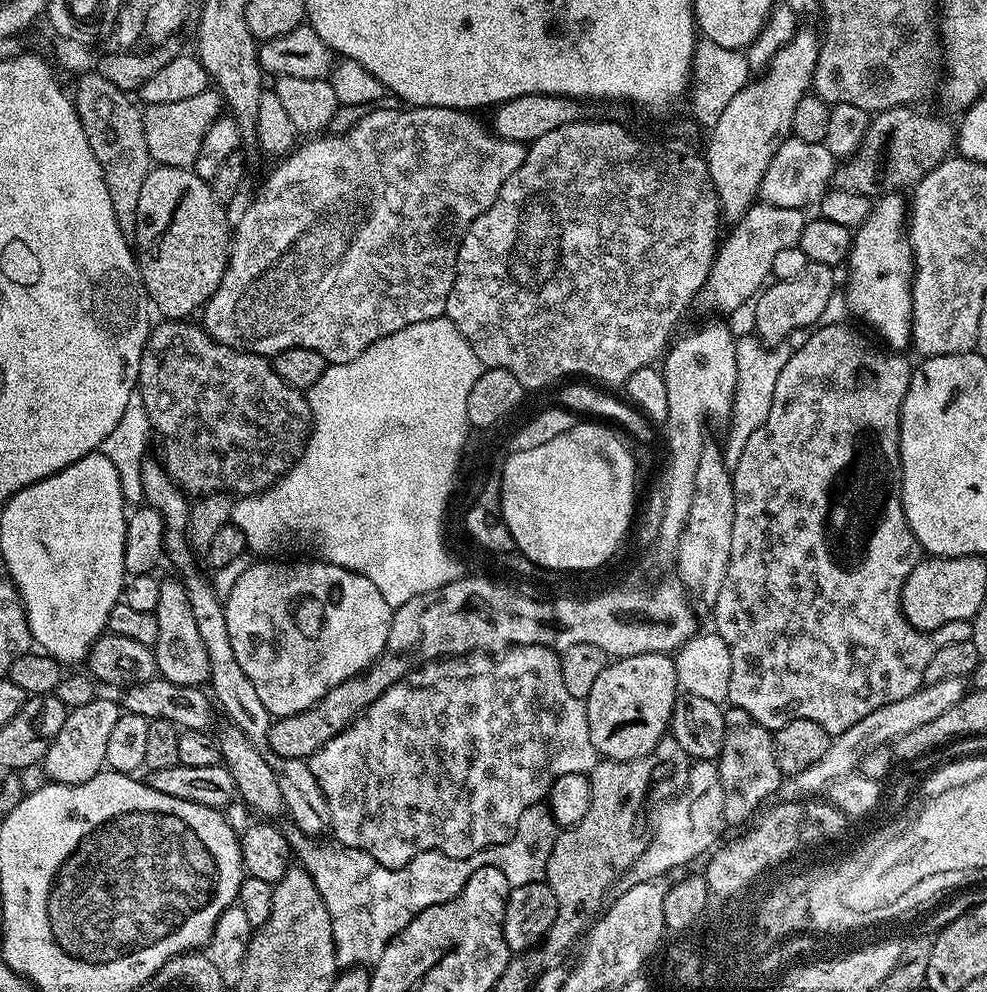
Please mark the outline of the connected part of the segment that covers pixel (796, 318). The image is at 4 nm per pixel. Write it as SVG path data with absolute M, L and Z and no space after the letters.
M810 262L806 270L798 274L798 278L769 283L754 300L756 309L752 312L752 320L756 323L755 335L765 345L780 346L776 344L782 343L787 336L795 337L819 325L822 313L830 303L830 298L837 295L836 275L838 275L837 269Z

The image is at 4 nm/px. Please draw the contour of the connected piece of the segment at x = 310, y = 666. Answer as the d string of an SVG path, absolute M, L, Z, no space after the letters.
M252 562L249 568L235 582L229 596L222 601L226 614L226 630L230 630L230 643L234 646L234 654L238 657L238 663L242 666L246 678L254 685L258 698L262 698L262 706L274 718L298 714L314 702L318 702L331 688L338 686L338 682L346 682L346 678L354 678L359 672L370 667L378 654L382 654L382 646L386 646L386 634L390 634L390 622L392 621L393 608L388 605L386 598L370 582L370 578L354 574L342 566L334 566L327 562L315 562L316 564L258 564Z

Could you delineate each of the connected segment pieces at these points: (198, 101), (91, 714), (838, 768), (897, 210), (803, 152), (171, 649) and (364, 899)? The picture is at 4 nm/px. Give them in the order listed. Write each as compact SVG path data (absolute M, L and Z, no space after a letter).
M209 90L197 94L194 98L186 98L182 102L162 102L150 104L143 109L144 130L146 132L146 150L150 150L150 158L157 165L166 168L192 168L198 158L198 150L202 148L202 138L206 138L206 130L215 120L219 120L226 105L219 91Z
M95 698L85 705L71 709L62 722L62 730L58 730L58 738L50 742L42 765L47 779L53 784L81 784L90 782L106 768L106 746L110 739L110 730L114 730L114 722L122 715L119 703L112 700Z
M965 677L944 678L942 682L924 684L907 698L898 698L898 702L886 702L886 706L878 706L878 710L866 714L862 722L854 722L850 730L842 730L842 734L833 736L830 746L826 746L826 754L822 754L822 758L818 758L814 766L806 766L806 770L801 770L799 774L783 777L780 781L779 799L803 801L823 793L838 778L857 771L862 758L870 750L883 744L891 745L892 741L902 738L902 734L907 734L909 730L926 726L926 722L934 722L934 718L939 718L946 710L958 706L958 702L962 702L969 691L970 684Z
M900 194L881 196L873 203L862 226L855 229L852 249L846 261L848 268L848 311L869 324L892 350L909 347L912 338L912 277L914 261L908 241L910 208Z
M791 135L778 145L774 158L762 174L759 199L770 206L807 209L807 204L815 205L820 197L828 191L832 183L832 174L838 167L838 160L823 144L802 142Z
M179 579L160 580L155 614L158 618L158 642L154 646L157 673L163 679L178 682L178 686L198 688L207 685L210 658L206 654L206 645L198 634L198 625L190 610L190 598L186 598L186 590Z
M541 802L530 806L530 810L518 818L518 826L505 844L487 848L470 858L450 858L441 852L423 852L406 866L387 868L357 848L335 843L320 844L324 842L308 836L301 828L292 826L289 829L286 832L289 849L293 853L300 852L299 863L313 879L330 914L336 962L341 969L375 965L382 950L386 950L390 941L415 916L430 906L450 902L450 898L457 896L466 882L470 882L470 874L474 874L476 868L489 864L502 870L514 888L526 882L544 880L546 862L550 862L550 850L554 850L558 835L552 811L547 803Z

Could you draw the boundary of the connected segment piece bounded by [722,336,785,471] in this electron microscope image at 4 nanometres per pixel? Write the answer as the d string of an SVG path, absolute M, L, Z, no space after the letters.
M742 336L737 339L735 362L738 376L735 396L732 399L732 412L728 419L730 428L726 436L726 444L722 446L724 464L729 471L737 468L747 439L754 434L754 430L758 430L758 427L762 426L766 415L770 414L774 385L785 361L783 355L780 356L776 352L779 351L766 347L757 337L743 338Z

